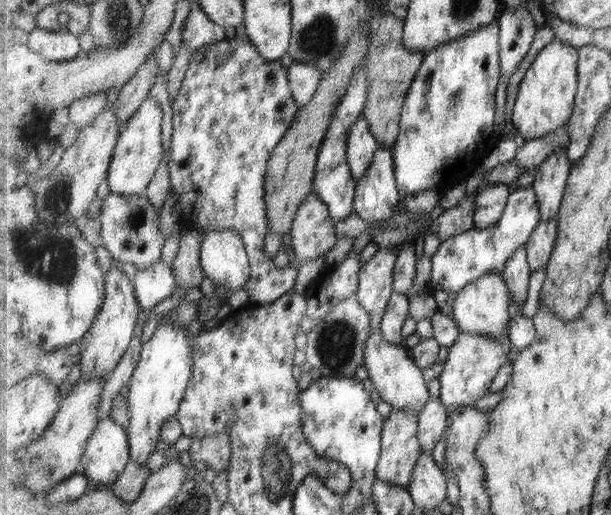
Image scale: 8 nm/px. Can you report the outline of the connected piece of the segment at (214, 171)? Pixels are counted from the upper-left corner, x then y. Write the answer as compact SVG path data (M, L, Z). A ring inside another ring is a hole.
M232 34L223 41L203 46L197 52L192 52L192 61L186 73L186 79L182 83L182 88L179 90L179 93L172 99L172 135L170 137L168 175L170 178L170 188L181 197L184 227L182 231L185 231L186 227L197 224L197 226L203 227L203 230L207 230L207 232L235 230L235 232L239 233L239 236L243 239L243 244L245 244L252 268L251 278L249 278L249 282L247 282L247 286L245 286L245 291L247 291L250 298L249 305L275 303L275 301L281 299L283 295L292 292L295 287L297 272L287 270L286 268L279 269L279 267L275 267L273 258L267 259L267 255L265 255L265 251L263 251L263 245L265 245L265 235L271 231L271 226L269 226L269 222L267 222L266 208L266 173L268 164L270 163L274 149L281 143L282 137L286 136L299 110L300 107L298 106L298 102L295 101L294 93L291 91L289 69L281 65L281 60L267 61L266 58L259 53L256 45L249 37L240 39Z

